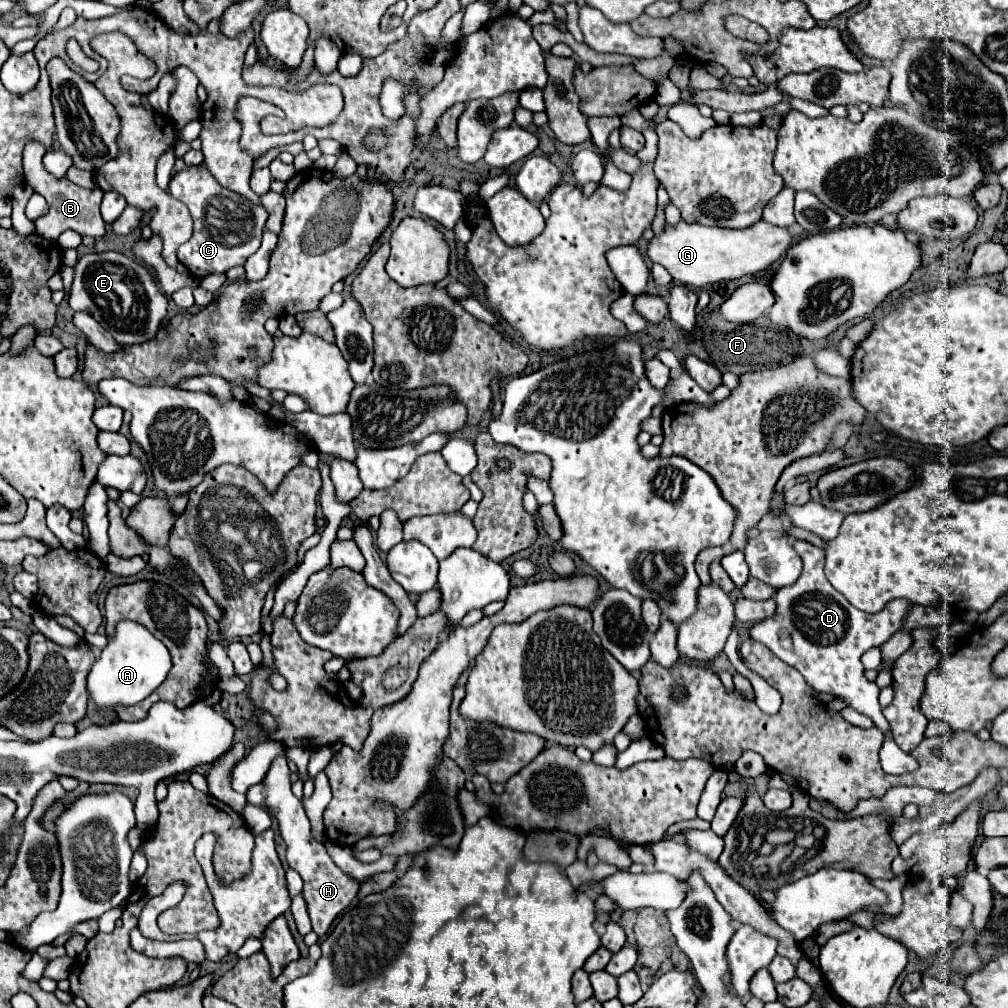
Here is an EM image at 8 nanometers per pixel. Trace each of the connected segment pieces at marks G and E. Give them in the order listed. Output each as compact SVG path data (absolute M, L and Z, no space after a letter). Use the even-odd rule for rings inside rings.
M680 219L678 225L664 223L664 231L648 243L646 255L652 263L666 267L676 283L700 289L710 283L754 275L780 259L780 255L786 253L790 245L792 237L788 229L780 229L766 221L758 221L746 229L724 229L686 223Z
M114 251L90 253L76 263L68 303L74 311L86 311L96 317L120 345L138 345L154 339L166 323L168 311L168 299L158 289L150 271L136 259Z

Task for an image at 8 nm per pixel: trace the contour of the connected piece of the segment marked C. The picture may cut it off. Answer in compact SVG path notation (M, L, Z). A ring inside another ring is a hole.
M190 167L178 171L170 179L170 195L182 201L194 219L192 237L180 245L178 259L194 277L206 277L210 273L226 273L234 265L244 265L246 259L260 247L268 211L262 205L224 189L208 169Z

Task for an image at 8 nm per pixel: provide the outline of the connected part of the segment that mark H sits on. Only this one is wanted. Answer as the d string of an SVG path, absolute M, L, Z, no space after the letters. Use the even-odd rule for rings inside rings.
M280 755L272 761L266 777L258 783L252 785L248 789L248 801L266 809L270 815L274 815L280 823L280 835L288 845L288 865L294 869L302 877L304 881L304 889L302 889L302 897L308 905L308 915L312 921L312 931L316 935L324 935L332 921L352 903L352 899L356 897L360 883L344 873L334 861L332 857L326 853L326 847L322 843L318 843L312 833L310 833L310 821L304 813L304 807L300 803L300 799L294 797L292 789L290 789L290 769L286 765L286 757Z

